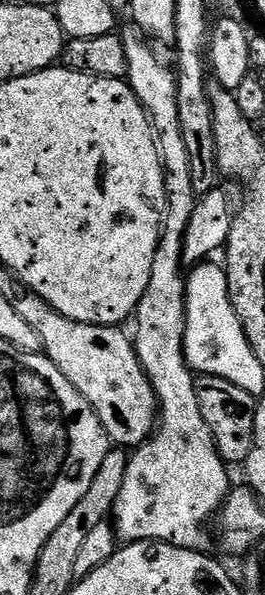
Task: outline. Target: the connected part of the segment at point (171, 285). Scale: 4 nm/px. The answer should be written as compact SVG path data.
M129 28L120 33L124 55L128 57L125 80L150 117L166 192L162 237L158 240L148 291L144 291L144 299L138 304L132 332L134 350L158 397L160 416L154 432L129 454L128 471L114 504L112 524L122 543L164 541L167 545L206 553L210 545L210 533L206 528L212 525L230 494L232 480L226 474L227 462L214 446L208 423L204 423L204 415L200 415L200 403L194 390L196 377L186 363L186 277L182 244L188 231L188 219L192 219L196 194L184 135L180 135L175 70L166 66L165 59L137 28Z

